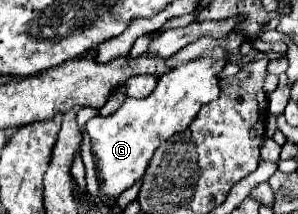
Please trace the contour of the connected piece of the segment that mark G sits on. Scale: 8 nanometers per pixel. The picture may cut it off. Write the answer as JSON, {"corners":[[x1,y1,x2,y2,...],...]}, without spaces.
{"corners":[[232,36,214,40,202,38,182,48,166,60,173,70,160,74,154,92,148,98,126,102,110,116,94,116,88,120,86,130,92,138,92,152,98,156,100,176,104,178,102,192,110,198,118,198,134,180,142,178,154,152,176,132,184,132,196,118,200,108,220,96,220,72,228,64,230,54,238,54,240,42]]}

